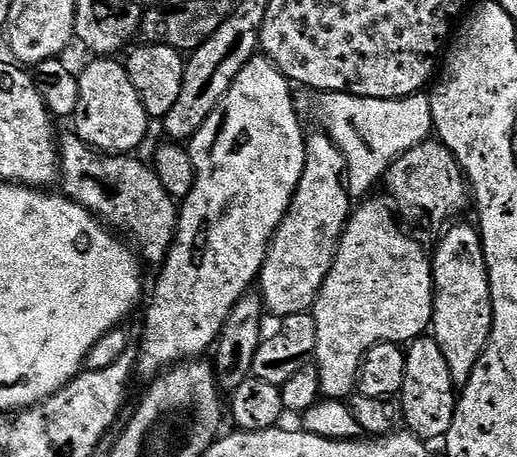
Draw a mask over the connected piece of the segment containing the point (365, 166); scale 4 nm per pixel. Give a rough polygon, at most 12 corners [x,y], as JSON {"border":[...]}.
{"border":[[333,91],[321,128],[353,200],[429,138],[427,102]]}

